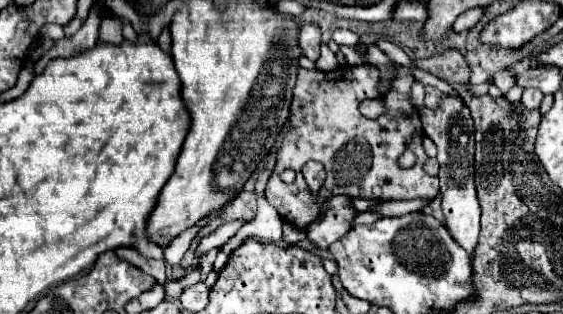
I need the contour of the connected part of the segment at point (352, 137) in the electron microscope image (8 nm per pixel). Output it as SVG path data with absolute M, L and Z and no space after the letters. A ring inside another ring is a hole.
M360 64L360 66L344 66L332 72L322 72L322 70L306 70L306 68L298 68L296 74L296 86L294 86L294 100L290 104L290 116L286 120L286 124L282 126L282 132L278 134L278 140L274 142L274 148L270 152L276 154L276 166L274 172L266 184L264 196L268 200L270 206L274 206L278 210L278 214L288 222L294 224L296 228L306 228L310 222L316 220L318 212L320 212L320 202L336 196L336 194L346 194L350 198L358 196L358 198L366 198L366 200L414 200L414 198L422 198L422 200L432 200L438 194L438 178L436 176L428 176L422 170L424 160L428 158L424 148L422 148L422 124L420 124L420 116L416 106L410 102L410 88L414 84L414 76L412 70L406 66L396 64L394 66L394 76L390 80L390 88L384 94L384 102L386 102L386 114L370 120L364 118L358 110L360 102L364 100L372 100L378 98L378 88L382 86L382 76L380 70L374 64ZM404 150L412 150L416 154L416 166L410 170L400 170L398 168L398 158ZM316 160L324 164L326 170L326 180L318 190L320 198L314 198L304 182L304 178L300 176L300 170L306 162ZM284 170L294 170L296 172L296 180L292 184L286 184L280 180L280 174Z

